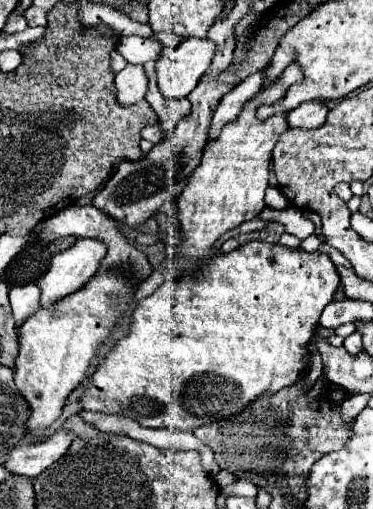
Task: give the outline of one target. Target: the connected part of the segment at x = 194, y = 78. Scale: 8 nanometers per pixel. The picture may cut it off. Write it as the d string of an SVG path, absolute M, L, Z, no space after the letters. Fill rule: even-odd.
M185 38L177 48L165 50L157 62L157 80L161 92L173 100L185 98L207 72L213 56L215 42L199 38Z

